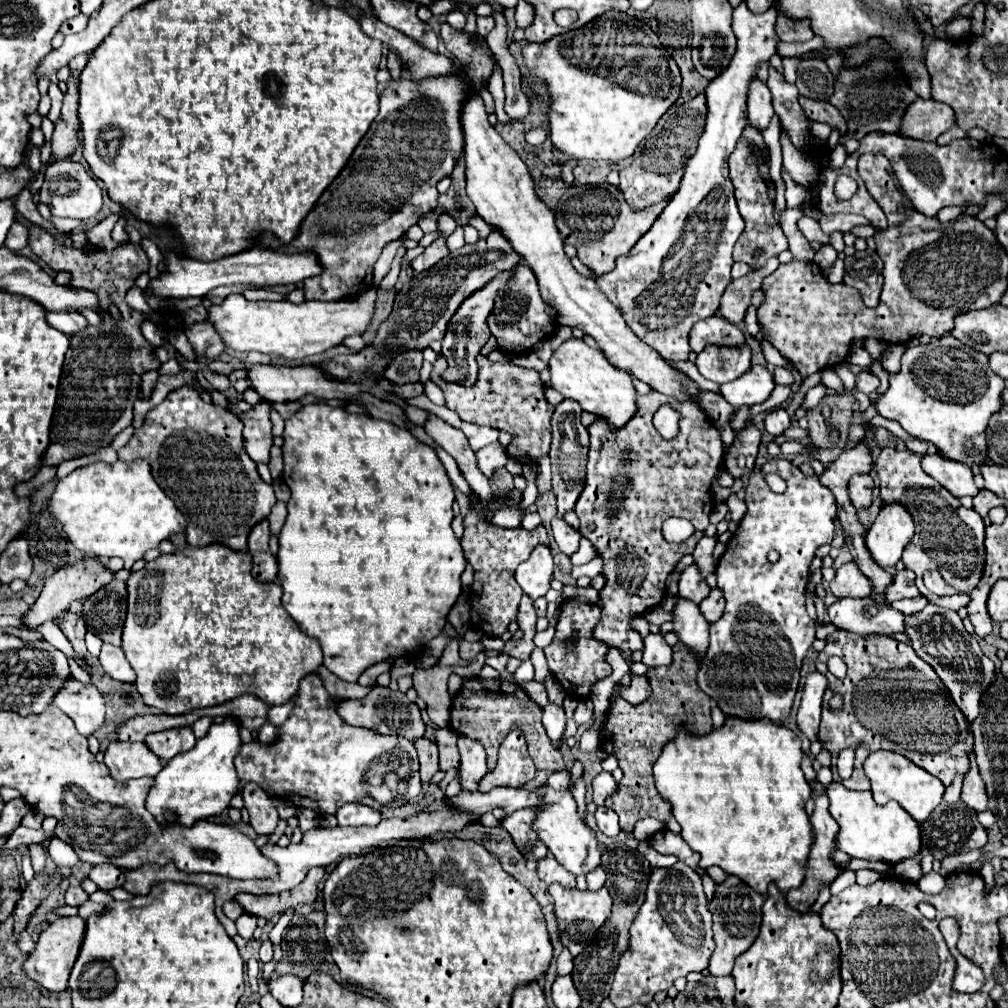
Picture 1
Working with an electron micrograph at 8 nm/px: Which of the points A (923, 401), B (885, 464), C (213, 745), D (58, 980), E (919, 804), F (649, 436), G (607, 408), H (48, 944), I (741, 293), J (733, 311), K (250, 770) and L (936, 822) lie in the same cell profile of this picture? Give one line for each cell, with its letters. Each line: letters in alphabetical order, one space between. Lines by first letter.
A
B
C
D H
E
F
G
I J
K
L

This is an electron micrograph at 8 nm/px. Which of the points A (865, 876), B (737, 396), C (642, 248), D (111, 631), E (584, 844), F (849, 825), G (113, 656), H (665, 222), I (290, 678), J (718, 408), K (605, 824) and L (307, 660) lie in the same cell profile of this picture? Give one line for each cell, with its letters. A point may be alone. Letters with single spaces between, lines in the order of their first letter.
A
B
C H
D
E
F
G
I L
J
K

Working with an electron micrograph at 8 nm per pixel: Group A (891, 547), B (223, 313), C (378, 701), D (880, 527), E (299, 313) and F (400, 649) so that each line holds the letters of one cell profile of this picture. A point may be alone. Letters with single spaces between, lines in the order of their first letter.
A D
B E
C
F

